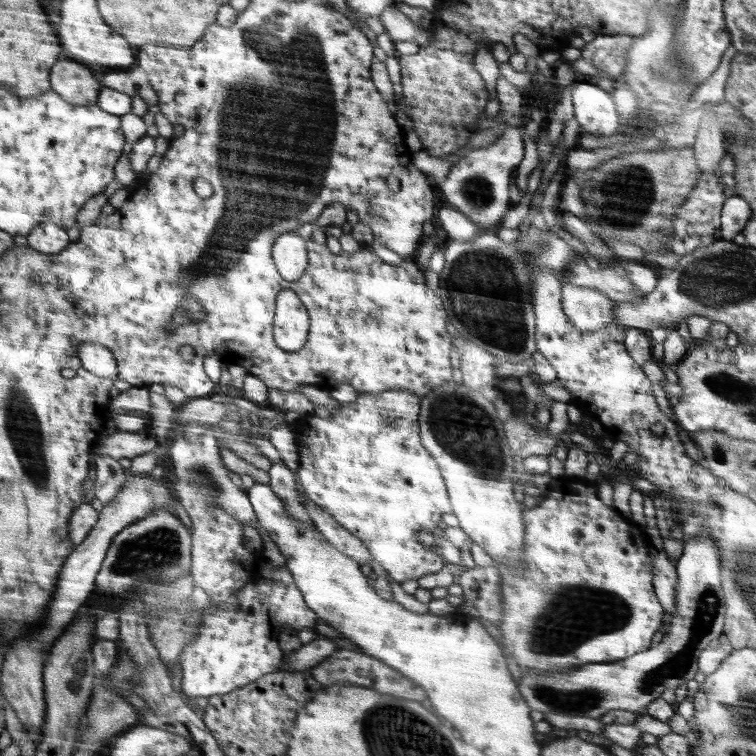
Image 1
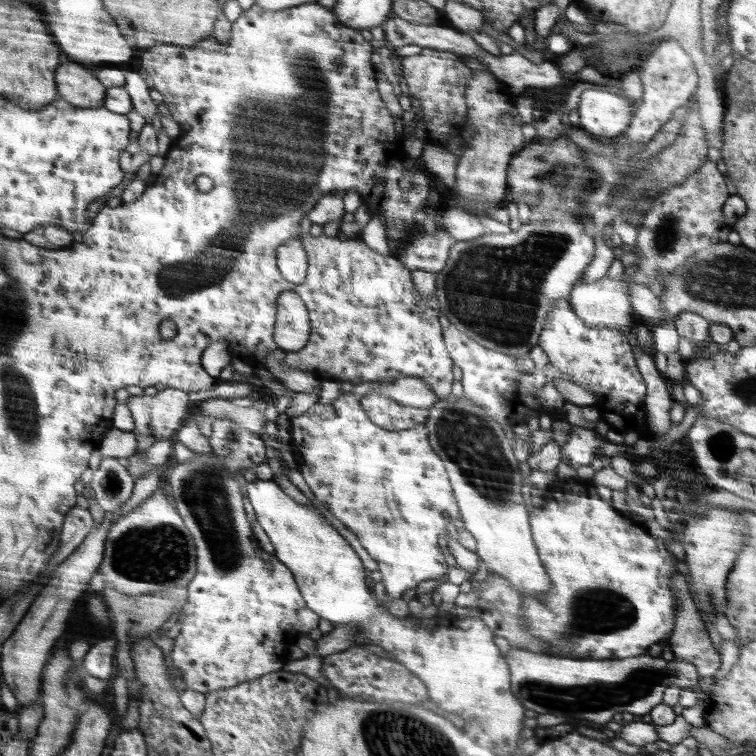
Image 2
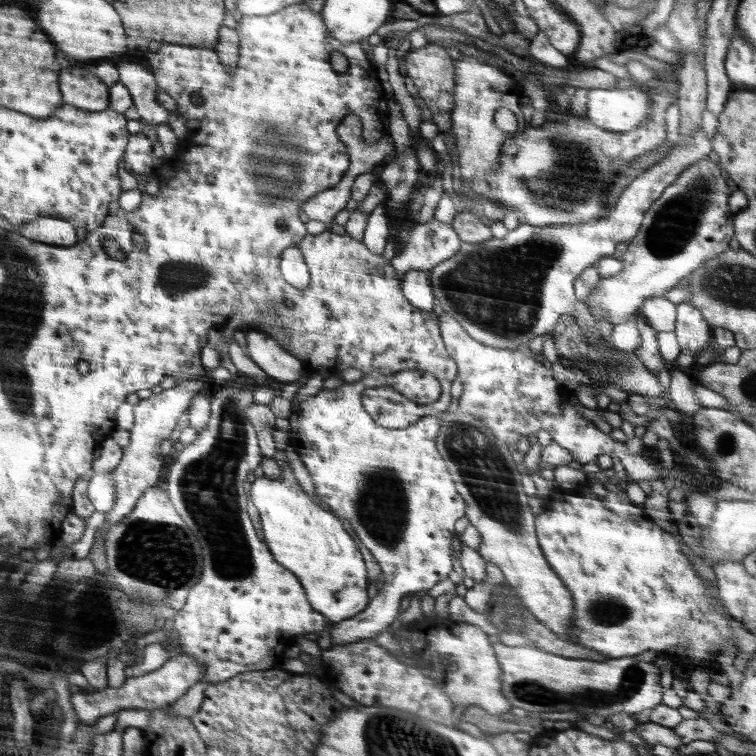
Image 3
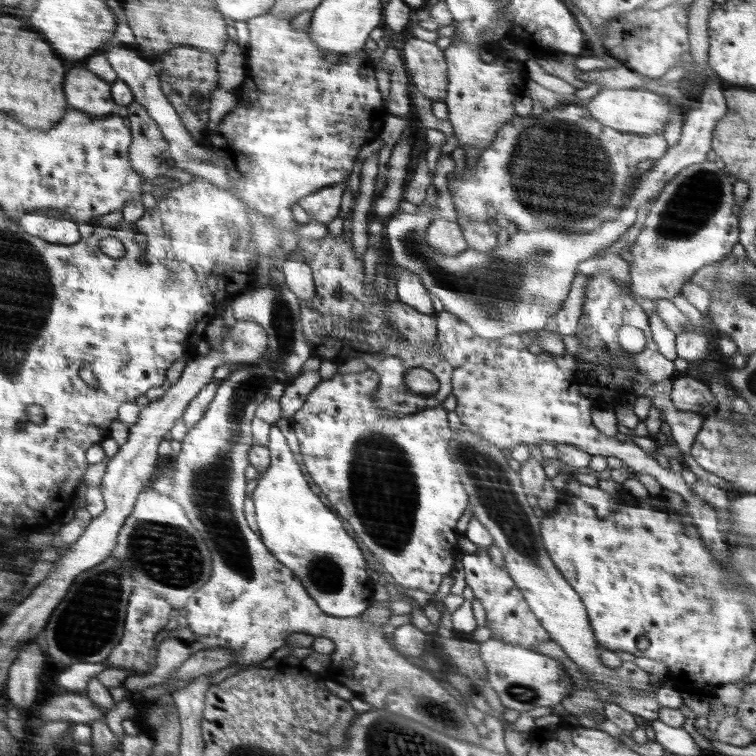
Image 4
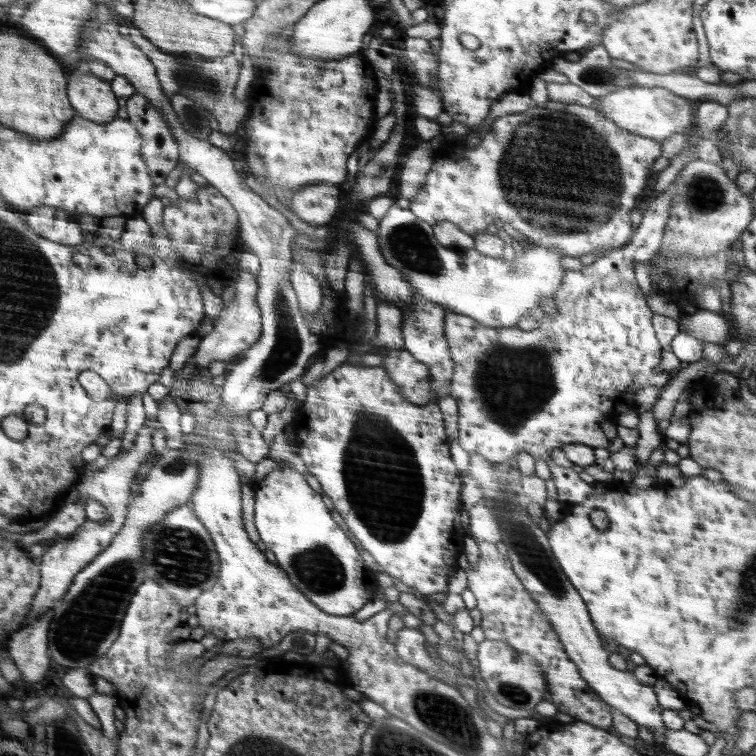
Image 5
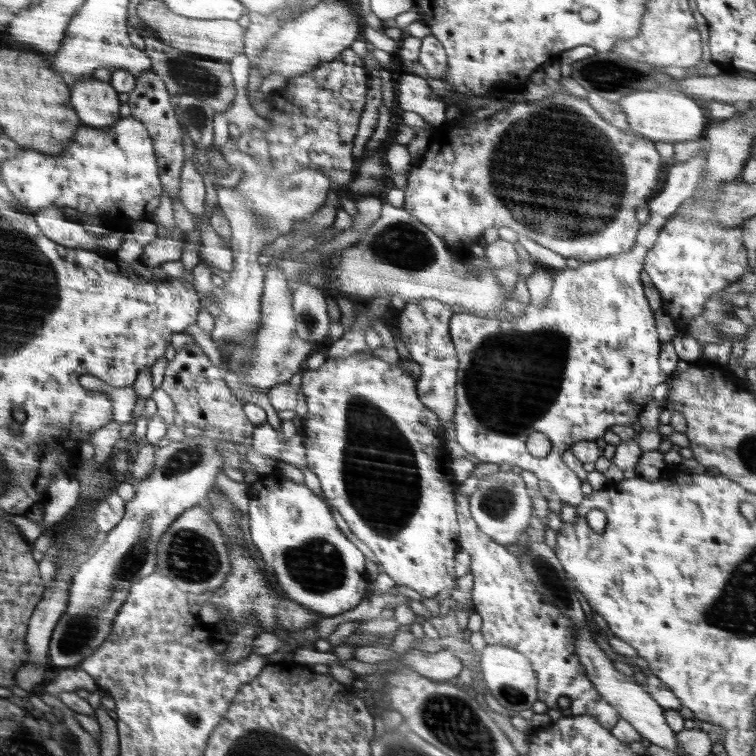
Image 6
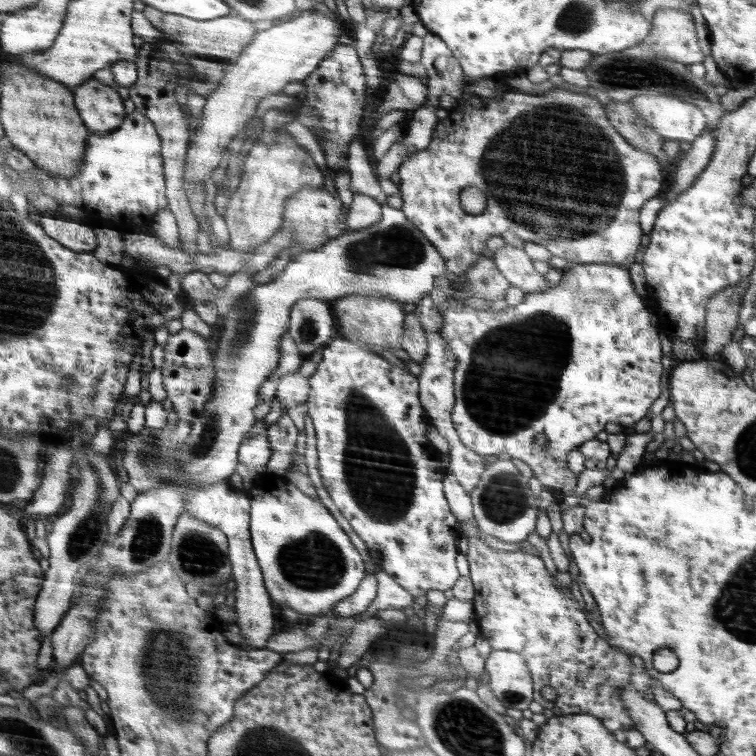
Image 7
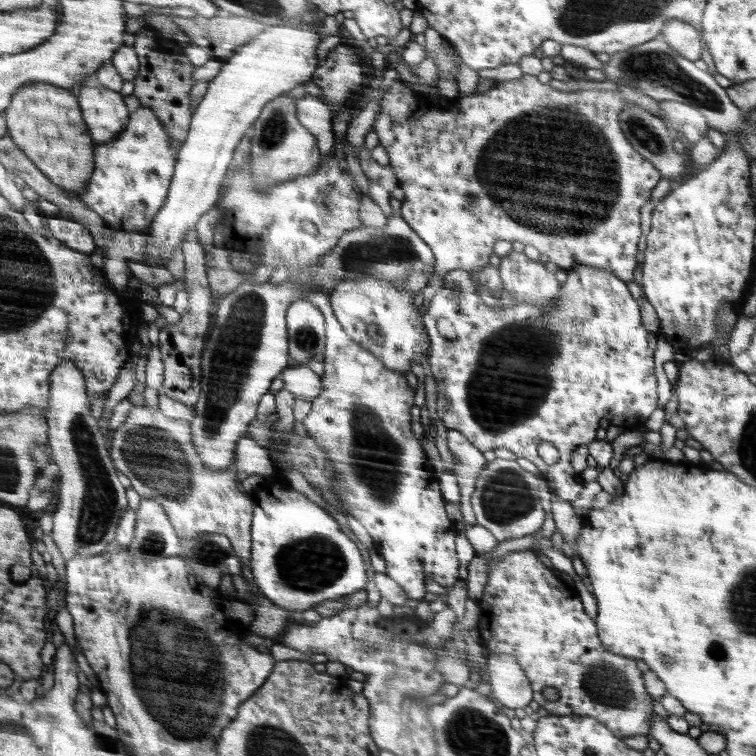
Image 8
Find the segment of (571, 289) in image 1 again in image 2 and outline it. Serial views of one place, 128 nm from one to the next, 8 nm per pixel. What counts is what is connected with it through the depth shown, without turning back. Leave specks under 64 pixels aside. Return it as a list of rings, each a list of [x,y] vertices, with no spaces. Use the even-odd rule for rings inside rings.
[[[707,159],[696,174],[688,177],[686,183],[660,193],[655,202],[652,202],[651,210],[644,214],[642,225],[637,232],[636,246],[637,250],[640,250],[640,261],[636,264],[638,269],[634,276],[624,272],[624,279],[618,281],[604,277],[590,284],[576,284],[570,298],[572,311],[589,327],[634,328],[638,318],[628,301],[626,288],[630,284],[648,287],[650,282],[657,282],[660,278],[674,274],[696,252],[726,242],[728,234],[734,229],[723,213],[727,199],[728,190],[724,176],[720,174],[720,170],[716,170],[716,163]]]

